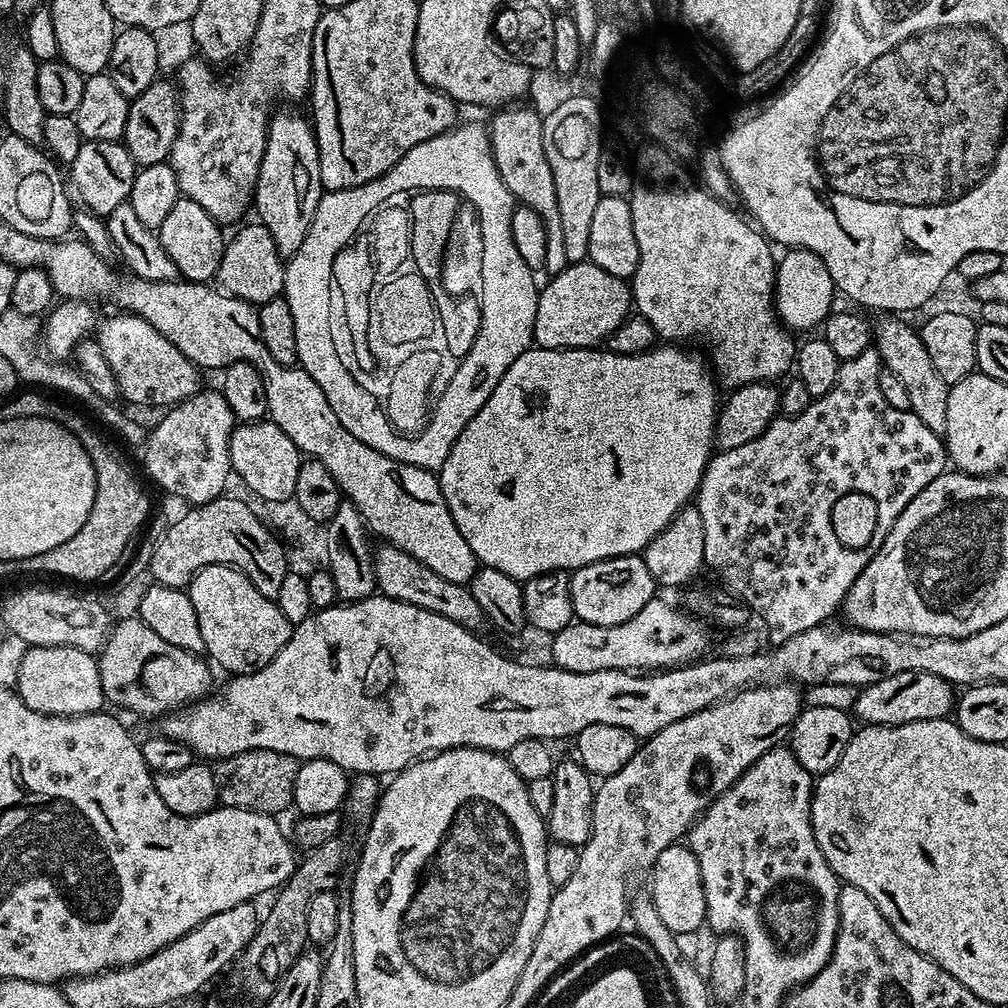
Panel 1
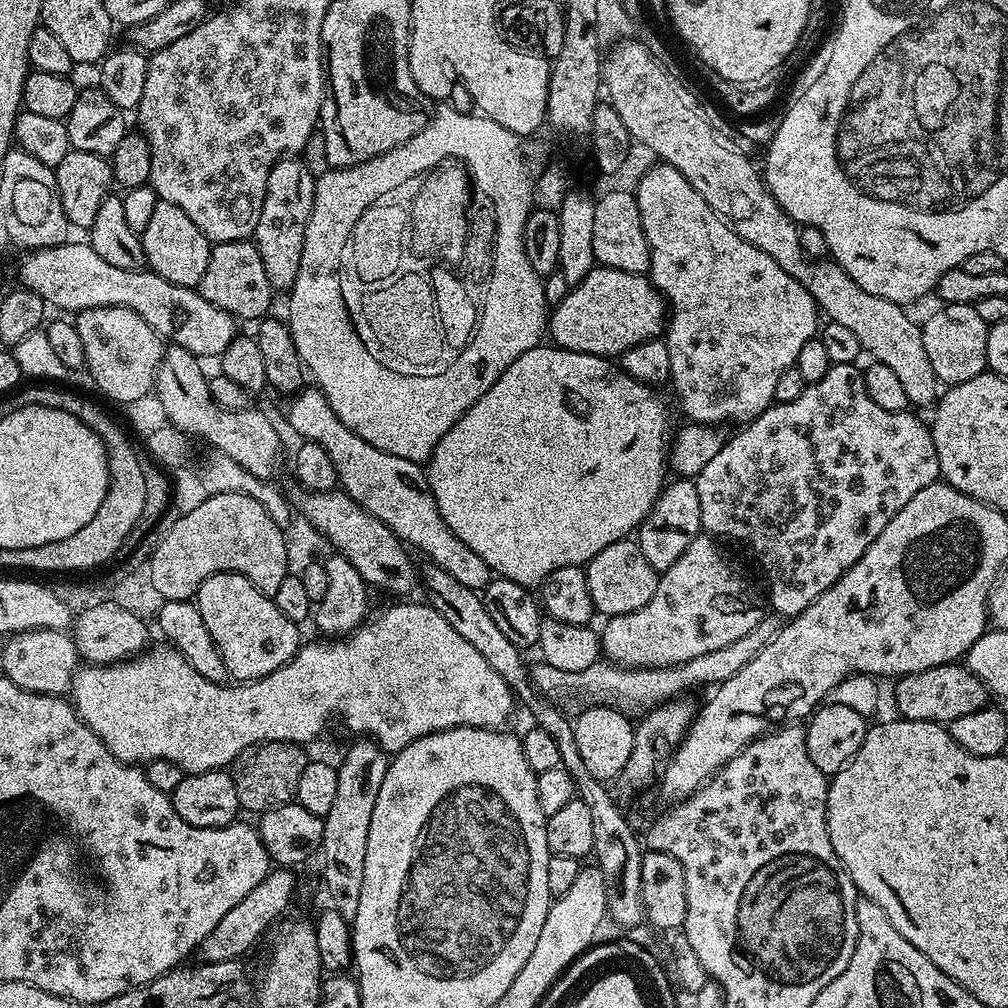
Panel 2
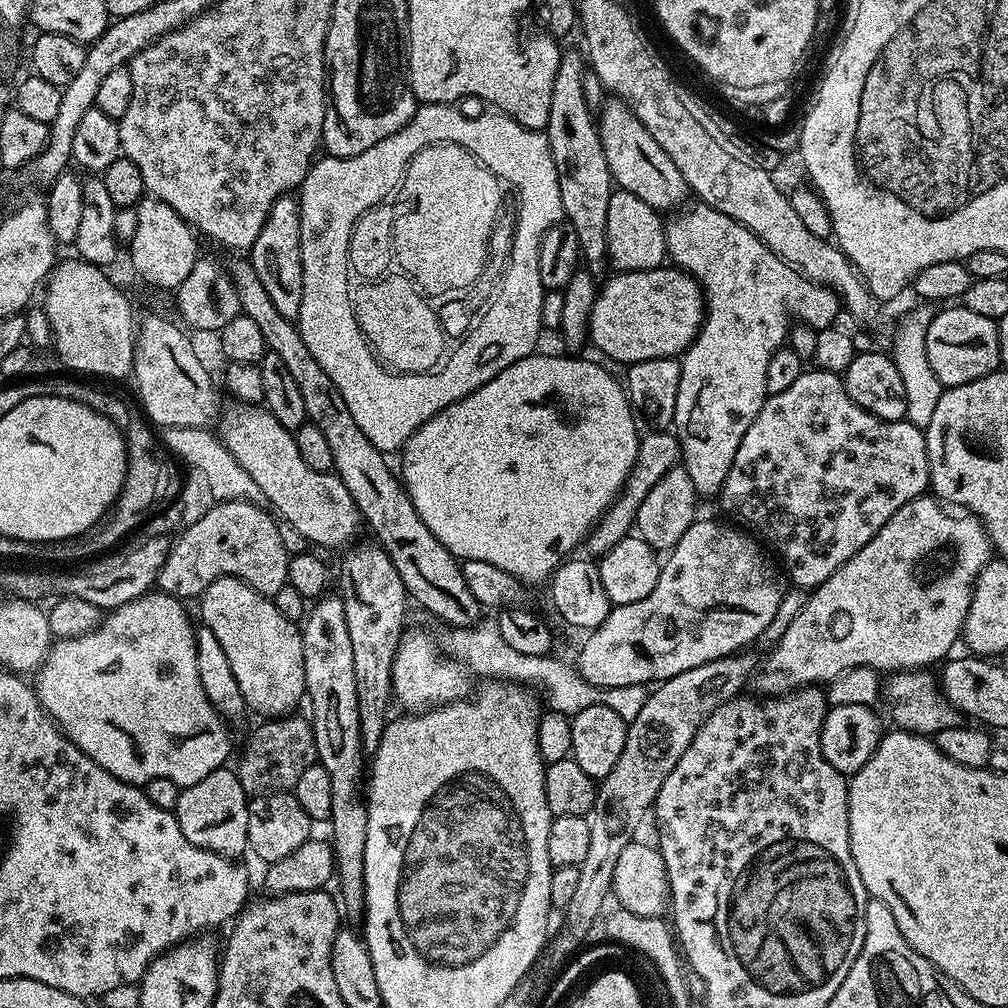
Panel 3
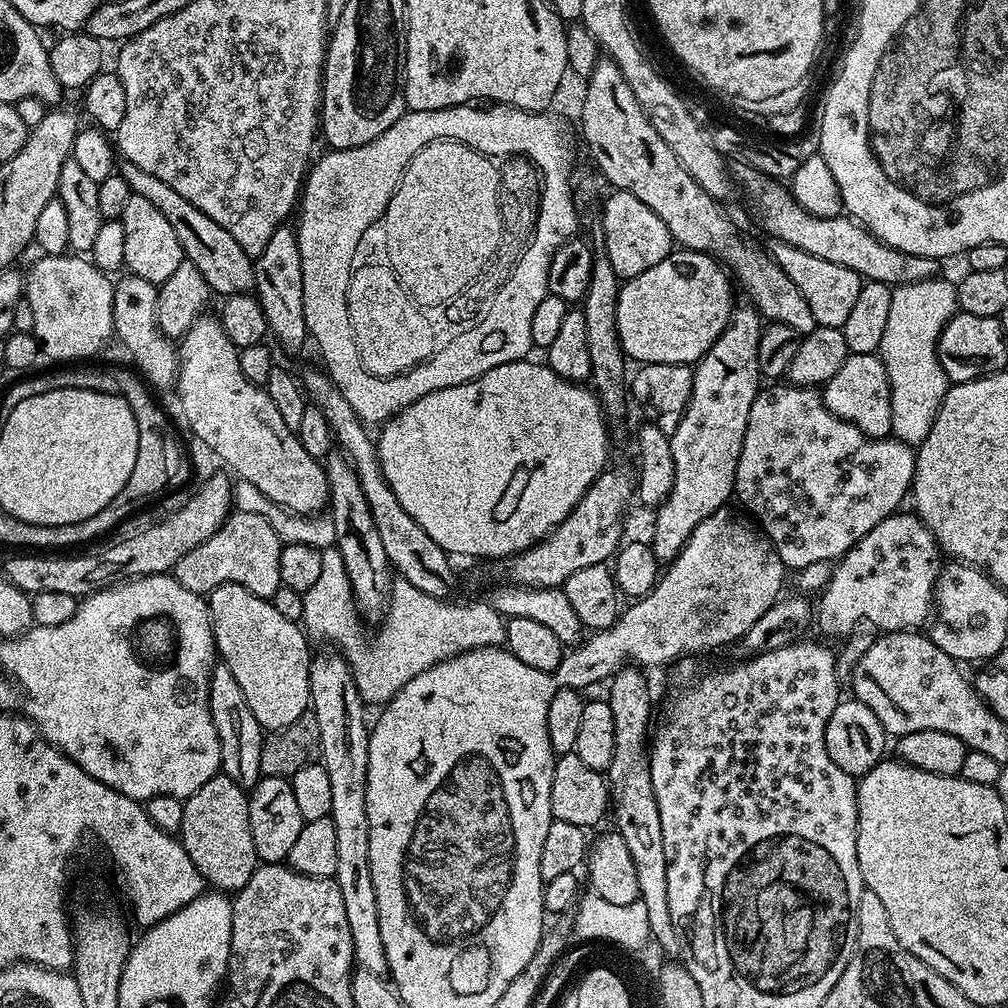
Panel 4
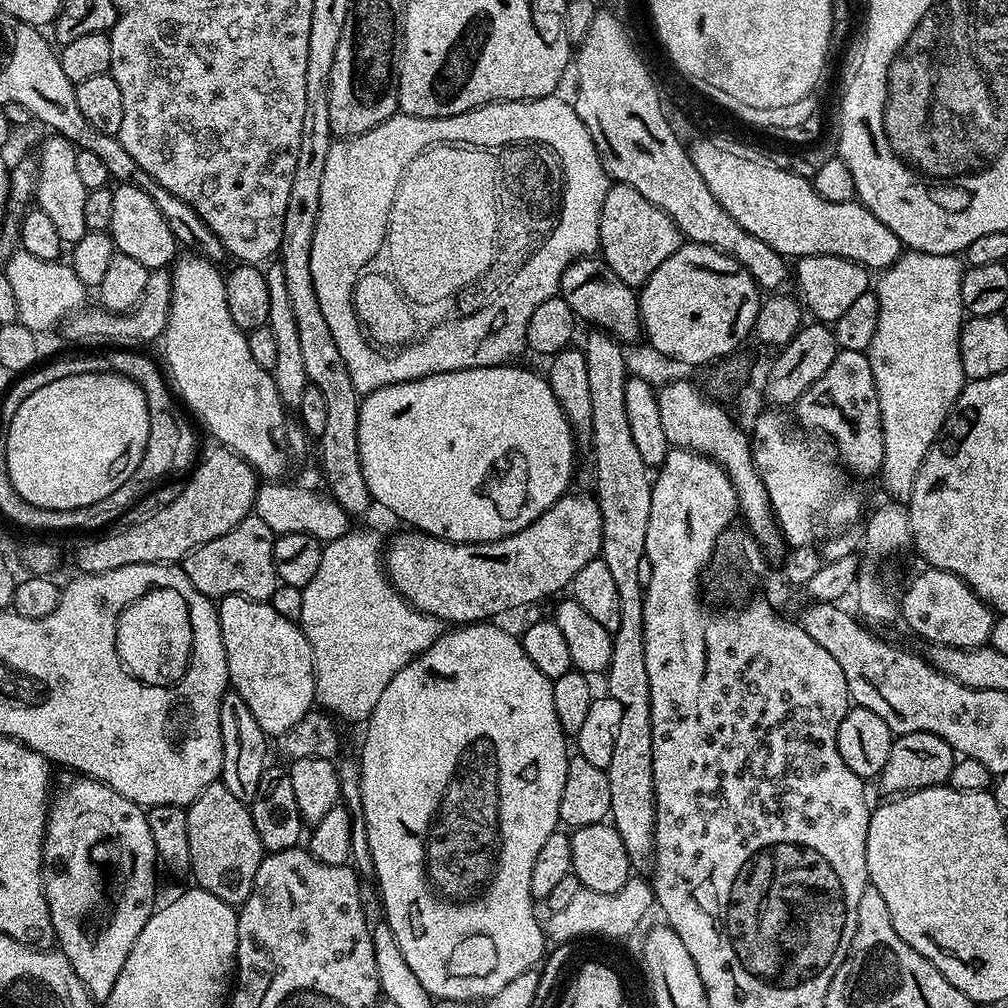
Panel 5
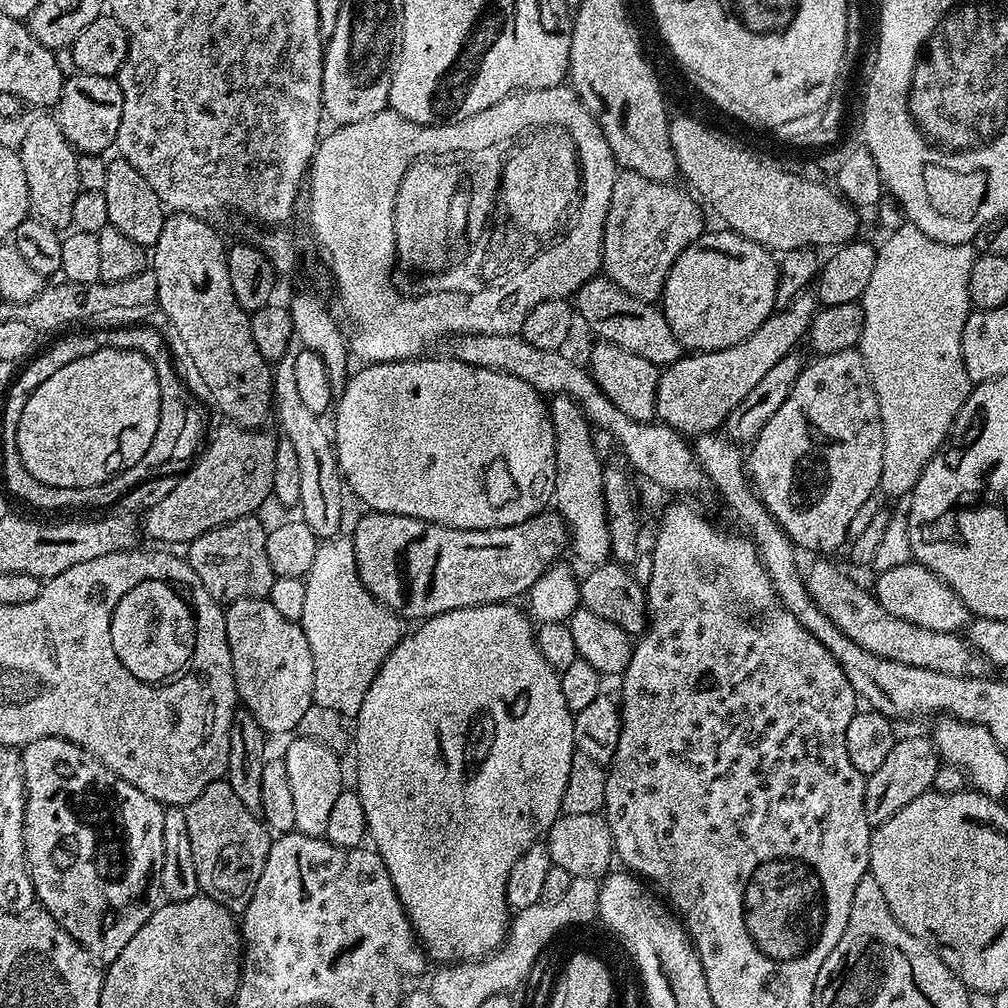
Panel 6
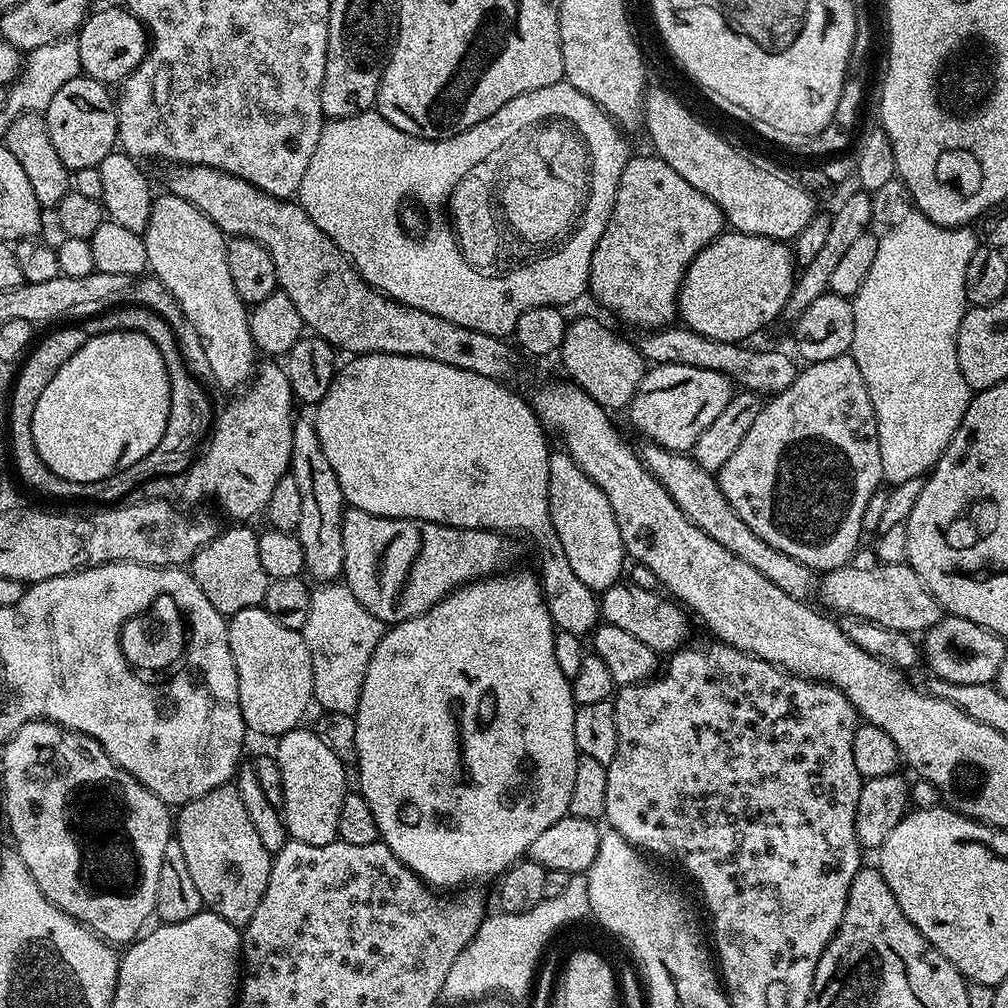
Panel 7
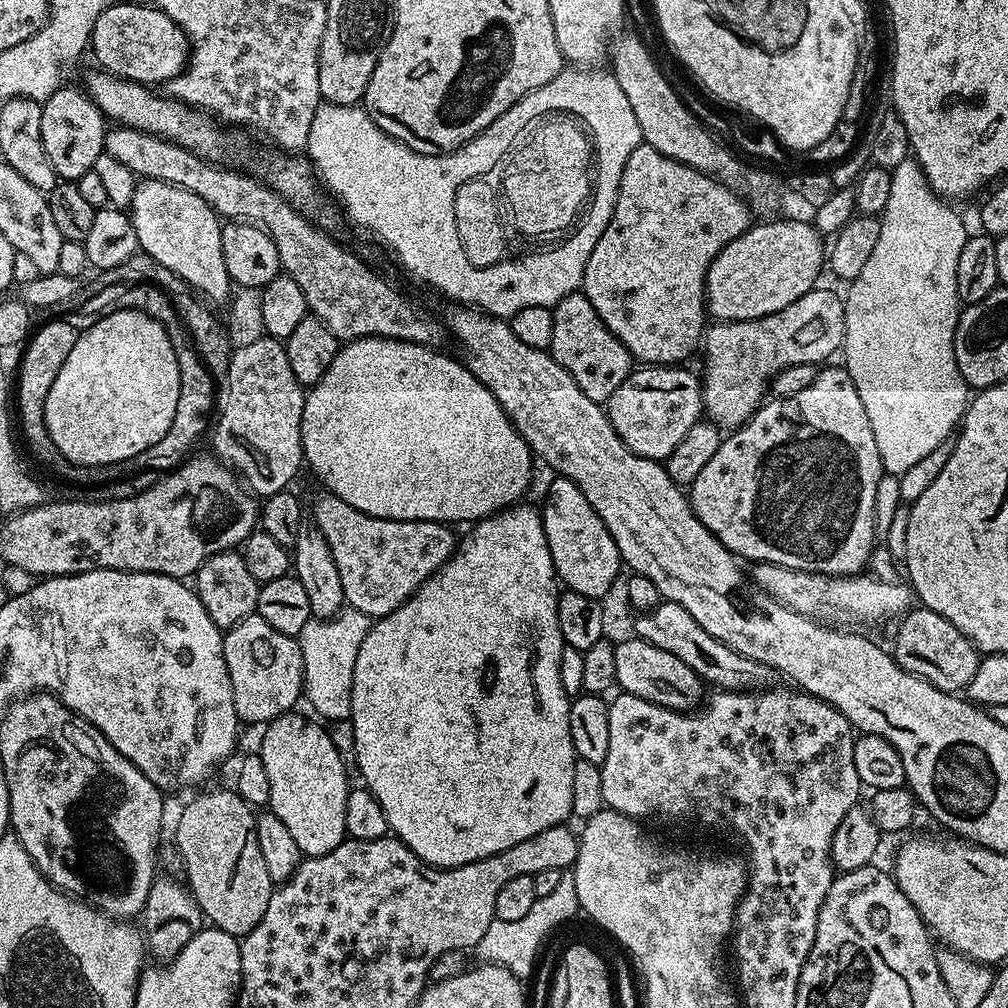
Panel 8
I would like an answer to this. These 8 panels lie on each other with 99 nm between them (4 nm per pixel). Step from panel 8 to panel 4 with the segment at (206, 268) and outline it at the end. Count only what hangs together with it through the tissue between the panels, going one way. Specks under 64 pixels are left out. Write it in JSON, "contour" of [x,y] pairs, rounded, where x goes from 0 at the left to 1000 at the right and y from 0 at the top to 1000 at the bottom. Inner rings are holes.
{"contour":[[[199,315],[192,319],[192,323],[188,323],[188,327],[180,333],[177,338],[177,352],[179,354],[179,371],[176,378],[176,388],[179,389],[179,405],[183,408],[183,417],[190,424],[189,432],[199,436],[213,445],[213,449],[219,454],[220,461],[228,462],[235,468],[234,472],[239,476],[248,478],[249,481],[254,482],[260,490],[268,494],[269,498],[274,499],[276,502],[282,504],[286,508],[294,509],[298,512],[309,512],[311,510],[317,510],[326,503],[325,501],[325,475],[321,469],[321,462],[318,457],[313,456],[308,450],[304,450],[304,446],[300,446],[300,438],[295,435],[294,430],[289,429],[287,424],[284,423],[283,417],[276,411],[276,406],[272,403],[272,399],[266,394],[263,386],[257,381],[248,379],[244,375],[244,371],[240,371],[238,366],[238,351],[233,341],[228,339],[228,335],[224,335],[224,327],[218,321],[217,316]]]}

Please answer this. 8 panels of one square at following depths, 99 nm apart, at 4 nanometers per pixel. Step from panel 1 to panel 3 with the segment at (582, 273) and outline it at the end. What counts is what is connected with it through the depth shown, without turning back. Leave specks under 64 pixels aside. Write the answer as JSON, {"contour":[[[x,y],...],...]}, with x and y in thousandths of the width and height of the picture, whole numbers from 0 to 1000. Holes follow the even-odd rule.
{"contour":[[[670,264],[611,270],[605,274],[598,279],[600,282],[594,283],[583,316],[586,344],[622,363],[645,355],[674,354],[689,339],[698,320],[700,303],[694,283],[686,274]]]}

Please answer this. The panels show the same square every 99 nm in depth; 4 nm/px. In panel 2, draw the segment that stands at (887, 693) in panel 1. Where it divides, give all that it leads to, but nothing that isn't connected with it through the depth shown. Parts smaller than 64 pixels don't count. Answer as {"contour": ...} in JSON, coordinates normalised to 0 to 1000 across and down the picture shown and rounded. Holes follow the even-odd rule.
{"contour":[[[952,657],[927,661],[923,665],[892,672],[889,679],[889,702],[898,714],[922,714],[939,720],[946,712],[966,708],[981,697],[977,679]]]}

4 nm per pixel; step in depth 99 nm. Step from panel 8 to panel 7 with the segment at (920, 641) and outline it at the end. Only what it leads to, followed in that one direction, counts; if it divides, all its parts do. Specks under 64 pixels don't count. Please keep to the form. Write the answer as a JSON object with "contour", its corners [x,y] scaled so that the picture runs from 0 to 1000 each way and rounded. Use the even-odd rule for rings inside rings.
{"contour":[[[934,610],[933,616],[923,621],[915,631],[915,655],[930,675],[946,677],[954,681],[984,679],[990,661],[998,650],[998,637],[990,629],[962,617],[958,613]]]}

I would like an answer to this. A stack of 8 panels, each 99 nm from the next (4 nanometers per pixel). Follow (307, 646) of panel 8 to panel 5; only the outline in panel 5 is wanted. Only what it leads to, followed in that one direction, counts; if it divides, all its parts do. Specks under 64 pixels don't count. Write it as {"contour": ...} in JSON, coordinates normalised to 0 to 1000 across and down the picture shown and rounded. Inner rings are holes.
{"contour":[[[346,526],[339,530],[337,534],[331,534],[330,537],[320,541],[319,558],[315,558],[315,565],[313,567],[310,576],[300,584],[300,609],[298,610],[296,618],[308,637],[310,660],[313,666],[313,698],[330,711],[336,712],[336,710],[338,710],[339,713],[346,714],[349,718],[357,719],[365,715],[367,708],[371,704],[371,700],[375,700],[375,692],[379,692],[380,687],[383,686],[383,681],[387,681],[387,673],[391,673],[391,669],[395,669],[395,665],[402,663],[411,652],[418,651],[418,649],[438,630],[438,616],[410,603],[409,600],[393,586],[393,582],[389,580],[389,576],[385,574],[385,569],[379,555],[379,536],[377,540],[376,530],[373,528],[353,528],[353,526]]]}

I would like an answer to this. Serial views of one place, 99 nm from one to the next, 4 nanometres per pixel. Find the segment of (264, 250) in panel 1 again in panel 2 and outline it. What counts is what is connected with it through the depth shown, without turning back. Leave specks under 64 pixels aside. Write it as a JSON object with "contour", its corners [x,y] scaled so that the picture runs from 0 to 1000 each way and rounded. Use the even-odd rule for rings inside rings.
{"contour":[[[249,237],[210,242],[208,260],[204,260],[204,272],[200,272],[196,288],[200,296],[204,296],[204,300],[212,300],[212,304],[224,308],[238,319],[241,317],[254,319],[271,309],[269,306],[272,287],[268,276],[264,276],[260,252],[256,252]]]}

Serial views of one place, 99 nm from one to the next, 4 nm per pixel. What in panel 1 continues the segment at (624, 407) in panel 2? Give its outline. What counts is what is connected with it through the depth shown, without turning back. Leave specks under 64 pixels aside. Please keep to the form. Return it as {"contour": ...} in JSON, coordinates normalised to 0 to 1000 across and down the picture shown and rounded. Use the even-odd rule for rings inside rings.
{"contour":[[[648,343],[633,351],[609,351],[598,344],[590,345],[523,345],[510,359],[506,367],[498,371],[494,383],[478,399],[478,407],[462,419],[462,427],[454,431],[454,438],[446,446],[440,461],[435,465],[438,494],[466,546],[470,546],[473,557],[481,563],[498,565],[514,576],[539,571],[542,567],[570,565],[597,558],[610,552],[630,552],[652,532],[663,519],[689,493],[696,478],[696,470],[708,451],[710,435],[711,378],[700,364],[697,352],[674,349],[671,343]]]}

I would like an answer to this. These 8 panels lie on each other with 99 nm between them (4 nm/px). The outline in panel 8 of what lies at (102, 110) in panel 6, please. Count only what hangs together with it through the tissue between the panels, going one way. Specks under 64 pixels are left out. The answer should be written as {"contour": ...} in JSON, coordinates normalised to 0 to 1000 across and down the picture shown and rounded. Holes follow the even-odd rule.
{"contour":[[[61,85],[54,94],[42,103],[42,145],[50,165],[63,181],[73,181],[81,173],[92,170],[95,159],[103,154],[105,116],[92,101],[86,90]]]}

